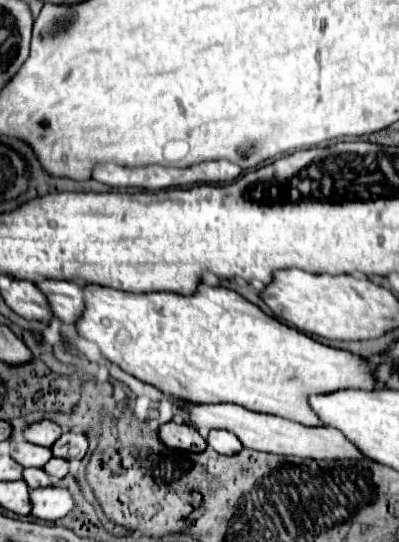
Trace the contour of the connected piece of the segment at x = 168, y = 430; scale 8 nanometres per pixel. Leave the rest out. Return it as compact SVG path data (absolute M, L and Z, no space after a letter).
M174 421L164 423L160 427L160 439L168 447L174 447L174 449L186 449L186 451L194 451L194 453L200 453L206 449L206 439L194 427L178 425Z

